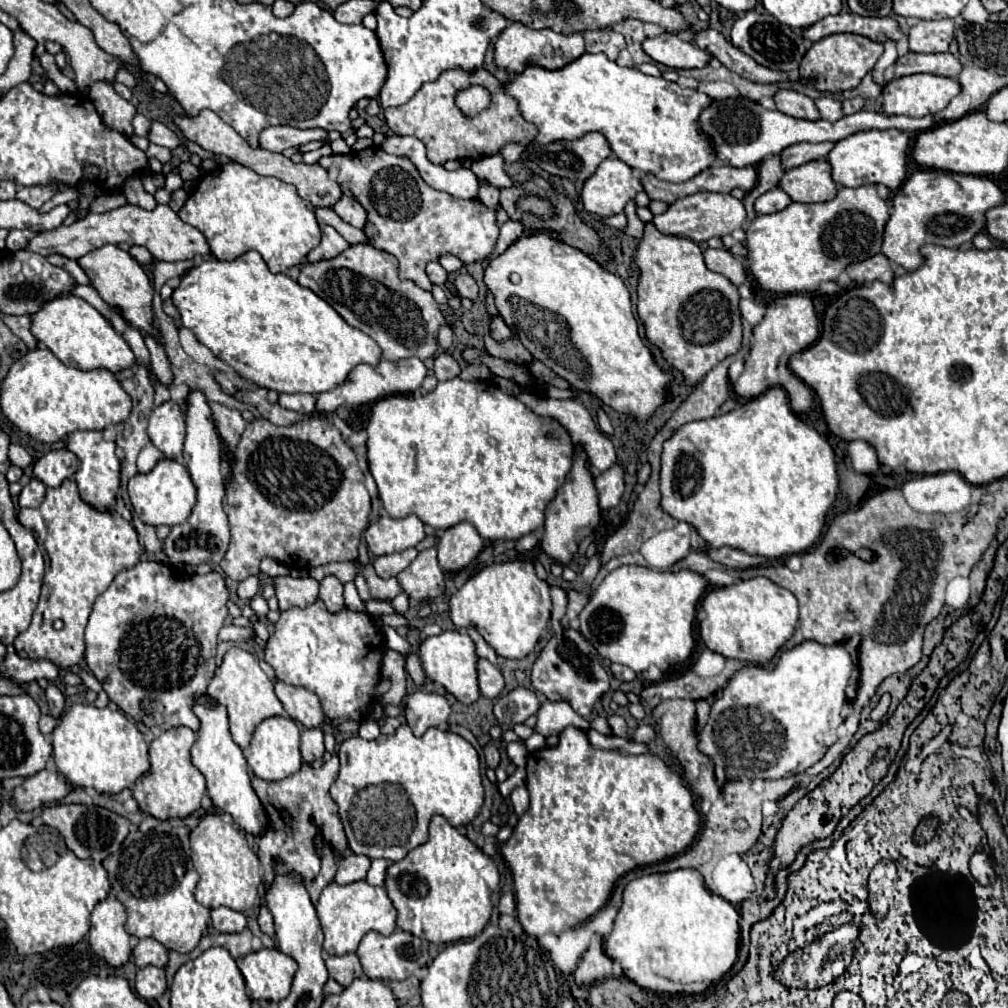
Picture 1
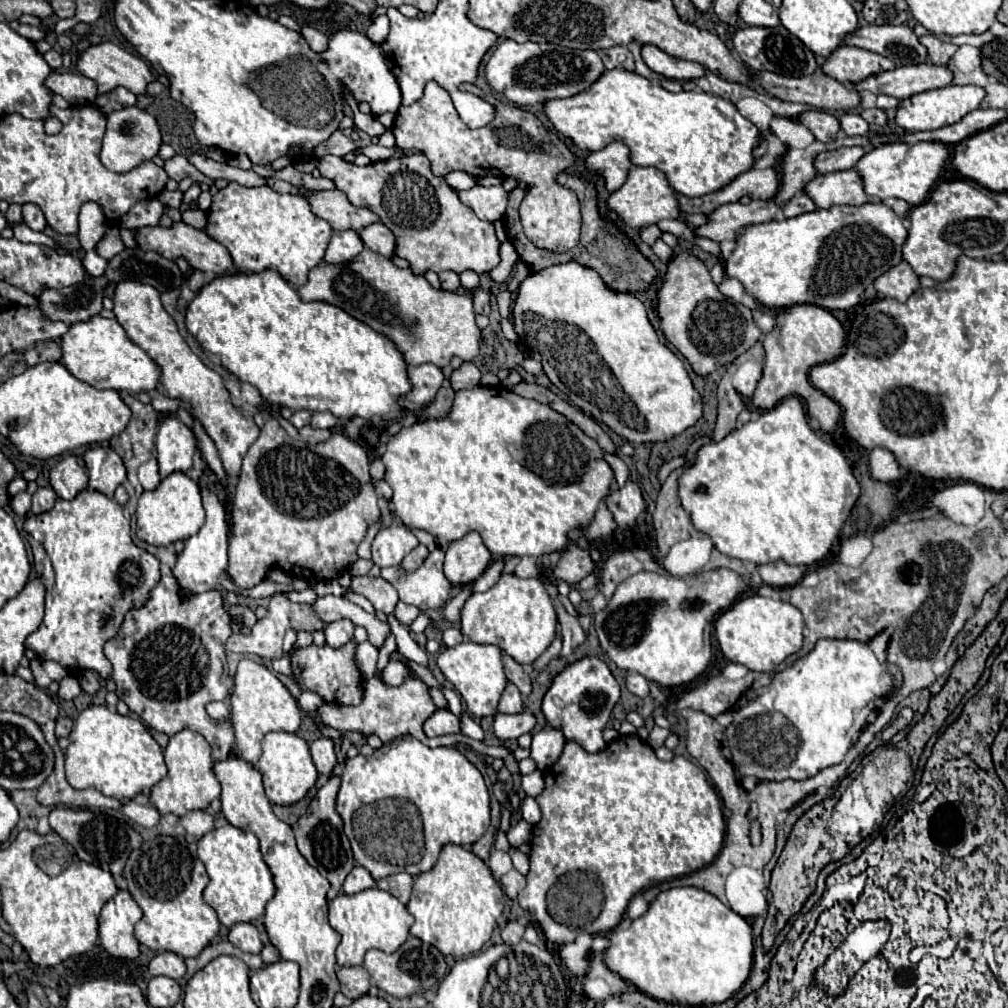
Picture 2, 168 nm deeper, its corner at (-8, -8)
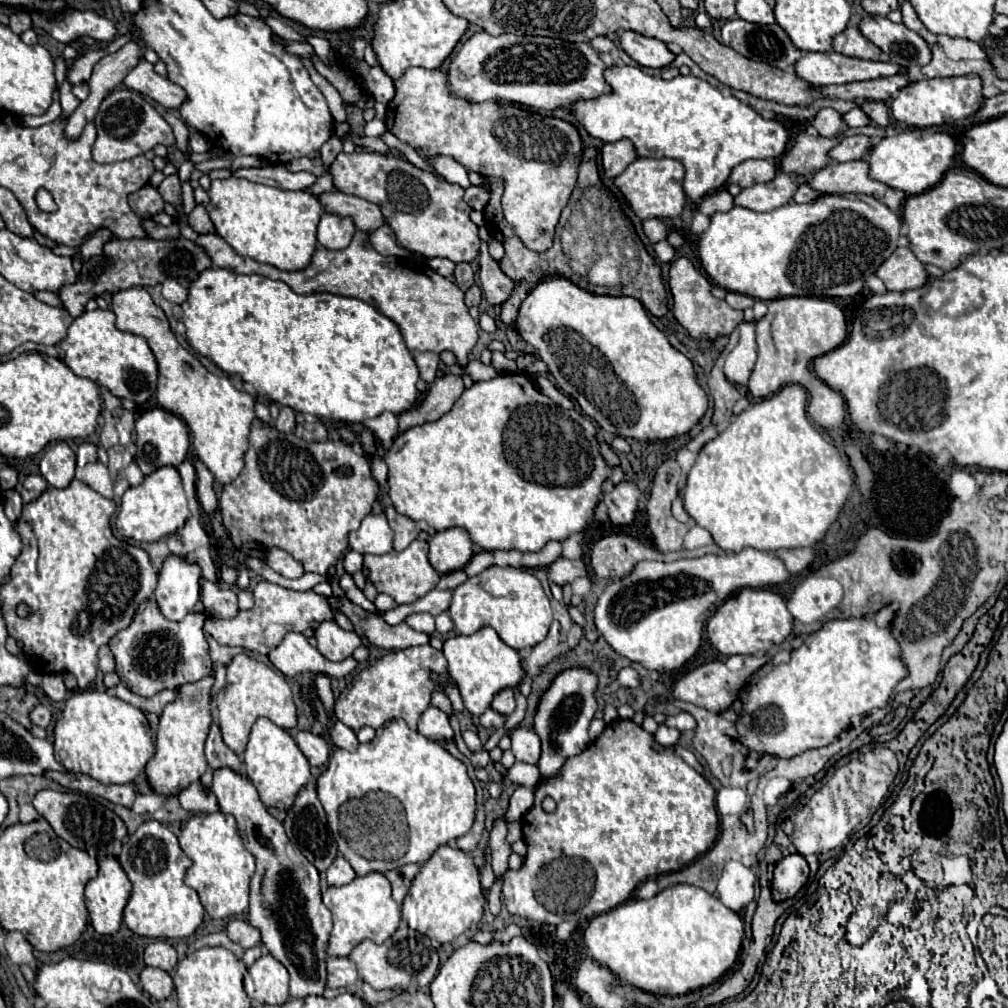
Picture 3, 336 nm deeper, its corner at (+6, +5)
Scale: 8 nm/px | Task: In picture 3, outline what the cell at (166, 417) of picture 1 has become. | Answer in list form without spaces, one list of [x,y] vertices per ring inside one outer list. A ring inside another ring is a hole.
[[[154,408],[148,410],[144,414],[138,416],[136,420],[136,456],[134,462],[138,464],[138,468],[142,470],[144,476],[152,474],[154,470],[158,470],[160,466],[180,466],[190,452],[190,434],[188,434],[188,426],[182,418],[176,418],[176,414],[162,410],[162,408]]]

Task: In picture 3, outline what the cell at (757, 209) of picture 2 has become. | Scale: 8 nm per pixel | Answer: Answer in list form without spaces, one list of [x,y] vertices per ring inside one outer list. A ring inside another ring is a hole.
[[[782,172],[766,184],[754,184],[744,188],[736,198],[736,206],[750,208],[754,212],[768,212],[792,202],[792,194],[798,190],[798,174]]]

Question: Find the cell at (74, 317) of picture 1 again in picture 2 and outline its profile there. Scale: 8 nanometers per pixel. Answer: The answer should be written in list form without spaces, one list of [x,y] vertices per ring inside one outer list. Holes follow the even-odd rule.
[[[94,315],[94,319],[72,323],[60,341],[62,359],[60,363],[80,381],[96,387],[96,389],[116,389],[128,391],[136,395],[138,391],[150,391],[158,385],[160,369],[142,351],[136,343],[132,343],[126,331],[120,327],[116,319],[106,319],[102,315]]]

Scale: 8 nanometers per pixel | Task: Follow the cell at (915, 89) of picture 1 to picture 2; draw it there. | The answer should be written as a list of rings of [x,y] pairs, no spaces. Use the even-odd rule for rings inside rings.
[[[948,85],[942,89],[934,89],[934,91],[922,91],[918,95],[912,95],[908,99],[902,99],[898,109],[896,109],[896,123],[906,129],[906,131],[926,131],[926,129],[940,129],[944,125],[952,125],[956,121],[960,121],[966,113],[974,111],[980,107],[982,99],[984,99],[984,89],[976,87],[976,85]]]

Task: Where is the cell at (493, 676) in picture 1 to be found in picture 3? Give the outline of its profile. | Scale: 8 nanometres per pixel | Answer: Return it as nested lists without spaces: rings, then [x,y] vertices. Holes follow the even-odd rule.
[[[510,688],[502,690],[496,694],[496,698],[492,700],[492,710],[496,710],[498,714],[504,714],[504,716],[510,716],[516,708],[516,702],[514,702],[514,692]]]

